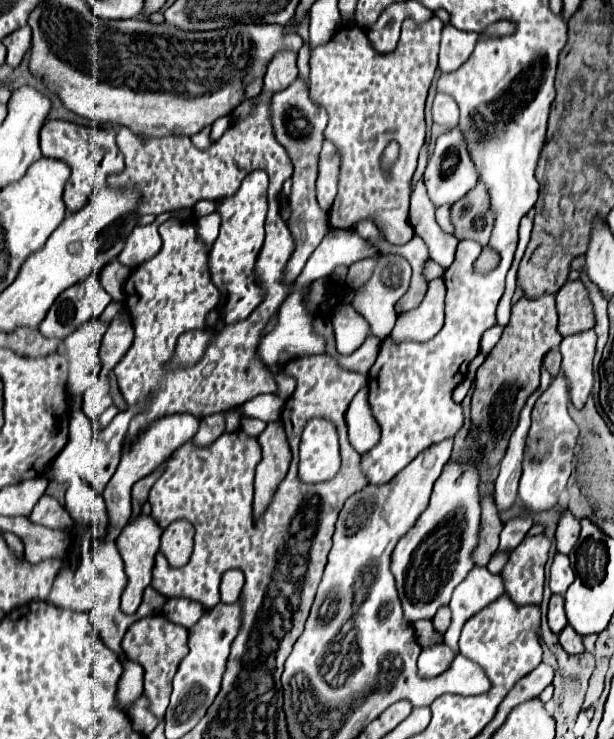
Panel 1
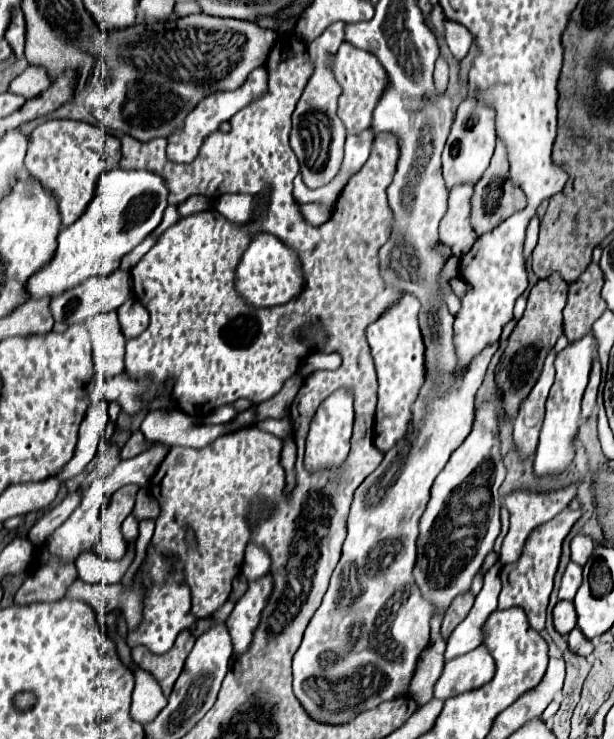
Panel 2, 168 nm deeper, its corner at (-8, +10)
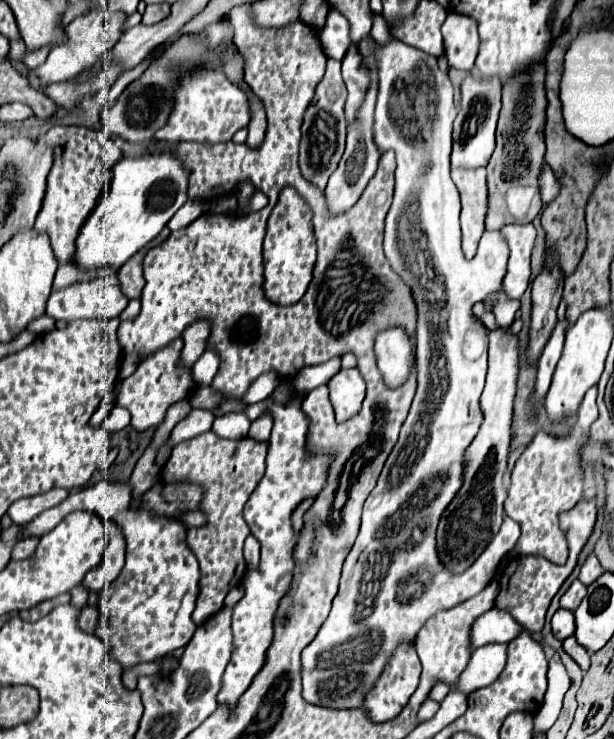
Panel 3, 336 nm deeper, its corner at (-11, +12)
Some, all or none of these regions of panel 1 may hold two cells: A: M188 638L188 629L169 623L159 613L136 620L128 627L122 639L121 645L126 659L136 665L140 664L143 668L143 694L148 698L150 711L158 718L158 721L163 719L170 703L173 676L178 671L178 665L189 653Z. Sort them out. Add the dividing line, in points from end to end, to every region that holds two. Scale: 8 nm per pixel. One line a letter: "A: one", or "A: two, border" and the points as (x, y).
A: one

